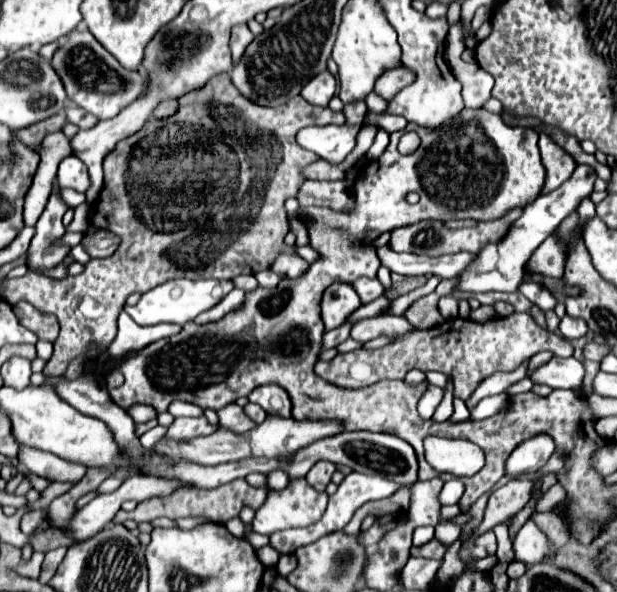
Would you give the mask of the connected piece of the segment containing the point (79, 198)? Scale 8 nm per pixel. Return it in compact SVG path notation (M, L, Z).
M61 188L61 198L63 198L63 202L69 204L71 208L76 208L83 204L83 202L87 202L87 200L85 200L85 194L75 192L75 190L67 190L67 188Z

